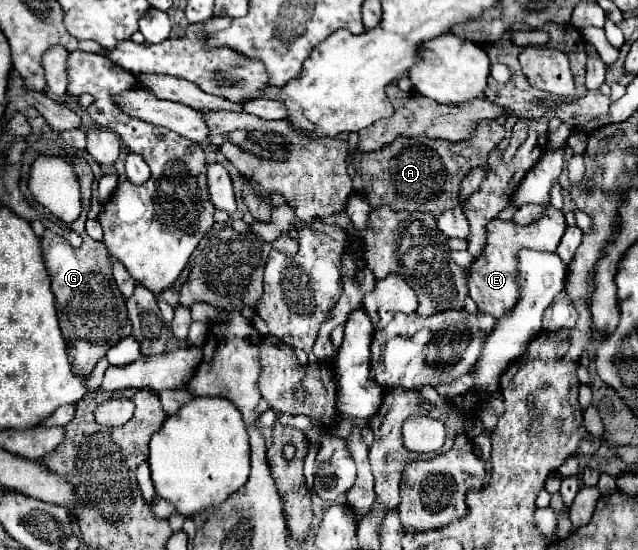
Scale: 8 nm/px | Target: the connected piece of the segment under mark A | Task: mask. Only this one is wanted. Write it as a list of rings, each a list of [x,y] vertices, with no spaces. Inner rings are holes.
[[[481,121],[477,131],[459,143],[449,143],[445,139],[429,139],[429,137],[397,137],[393,143],[385,145],[379,151],[361,153],[357,161],[357,171],[363,179],[363,189],[369,197],[373,209],[377,207],[393,207],[395,211],[429,211],[431,215],[439,215],[445,209],[451,209],[459,203],[459,185],[467,177],[467,173],[475,167],[481,167],[489,153],[501,143],[505,137],[505,127],[497,121]]]

